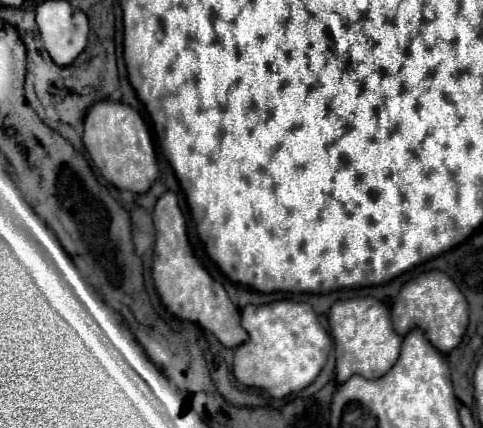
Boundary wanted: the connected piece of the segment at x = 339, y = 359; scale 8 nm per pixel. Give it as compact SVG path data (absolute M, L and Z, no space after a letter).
M356 297L336 301L330 307L328 323L336 347L336 381L344 383L350 375L362 375L366 379L378 379L396 363L402 337L394 331L390 321L390 309L374 297Z

